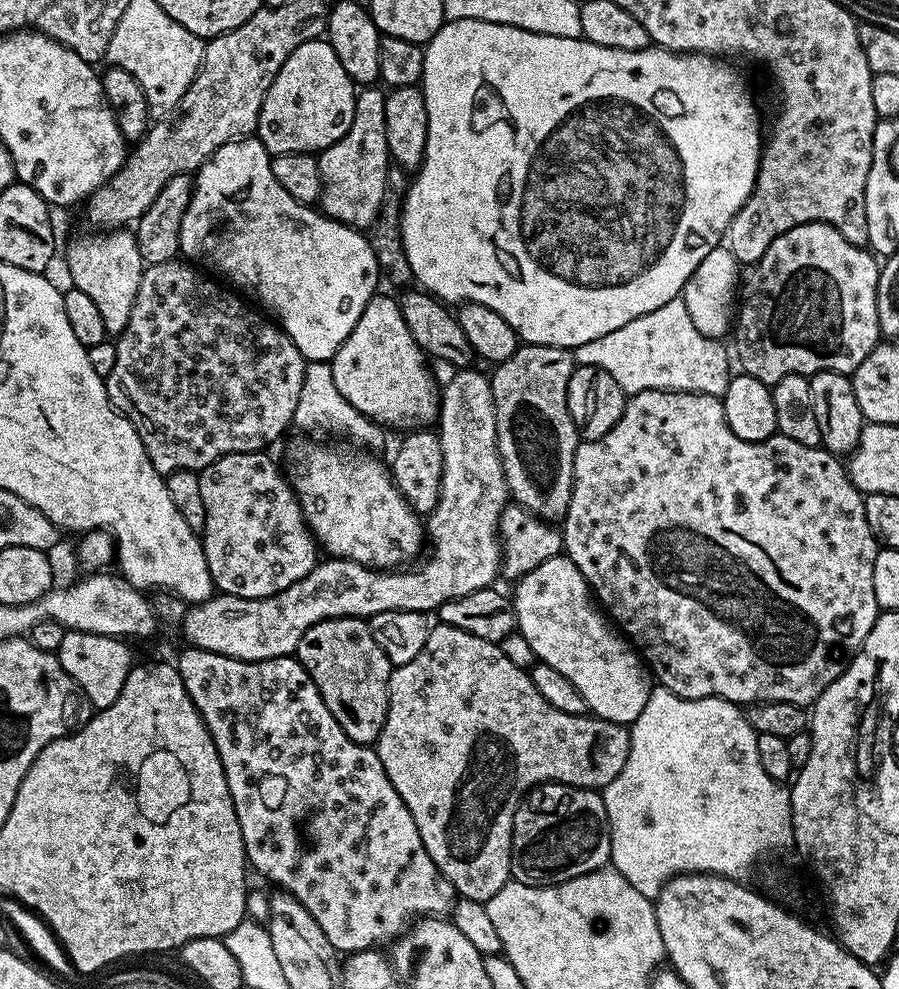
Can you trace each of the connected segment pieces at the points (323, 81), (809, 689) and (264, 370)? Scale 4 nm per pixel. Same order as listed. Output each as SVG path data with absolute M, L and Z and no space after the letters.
M327 39L306 42L286 58L270 90L266 90L255 135L272 156L295 152L319 154L350 130L357 91Z
M642 390L631 393L624 401L622 418L610 430L610 434L602 434L597 440L580 440L576 445L574 454L574 482L570 494L570 506L568 513L562 521L564 533L564 552L572 559L574 566L582 570L588 587L592 589L597 601L602 605L603 611L614 621L617 628L632 641L637 652L644 658L653 677L658 681L659 687L668 688L674 694L678 694L681 700L697 700L698 698L710 698L717 696L728 700L731 704L751 706L762 702L790 702L801 706L815 705L816 700L828 689L848 667L848 661L859 652L866 634L874 626L876 617L880 615L881 608L874 598L874 558L878 551L878 545L874 534L870 530L870 522L866 522L866 510L864 509L864 496L854 485L848 476L848 469L842 463L839 455L833 454L827 448L811 448L802 446L802 442L794 442L794 438L786 438L782 435L771 436L769 440L762 442L746 442L730 430L724 413L724 402L721 397L710 394L698 394L697 392L671 392L670 390Z
M180 258L145 267L142 282L138 282L134 310L130 310L130 322L126 322L126 330L122 330L115 337L117 357L114 368L106 378L110 402L128 418L128 421L134 426L134 430L138 430L138 438L142 438L142 446L146 446L146 454L150 458L150 462L154 462L154 470L158 470L160 475L165 478L178 470L196 472L210 466L216 460L231 457L237 452L262 452L271 449L271 444L287 428L290 428L294 410L298 410L298 394L302 394L302 378L306 361L304 355L298 350L298 346L294 346L294 342L285 334L283 328L269 319L263 311L257 310L247 299L241 298L235 291L225 287L223 283L215 284L211 280L211 278L213 279L211 275L208 277L203 274L208 275L199 267Z

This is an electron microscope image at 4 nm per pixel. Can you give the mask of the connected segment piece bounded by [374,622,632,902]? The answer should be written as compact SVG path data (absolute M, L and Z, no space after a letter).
M433 623L428 630L426 646L418 650L418 655L410 658L410 662L397 664L392 669L392 677L388 683L388 717L384 729L374 745L378 758L402 802L406 802L406 810L410 810L410 818L414 818L414 826L418 826L418 834L422 834L422 846L426 846L426 854L434 858L434 866L452 884L457 897L466 900L487 902L506 886L512 875L512 823L520 801L532 791L537 784L555 782L572 784L575 788L595 788L603 790L626 766L626 758L630 754L631 731L625 725L602 720L599 716L585 714L575 716L550 706L538 690L534 690L531 675L506 658L499 644L492 644L486 638L474 638L474 634L466 634L466 630L458 630L449 624Z

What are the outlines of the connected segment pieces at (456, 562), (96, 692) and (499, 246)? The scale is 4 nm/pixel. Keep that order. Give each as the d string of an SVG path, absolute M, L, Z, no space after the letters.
M469 366L453 371L451 373L453 376L448 380L448 385L446 383L443 385L440 394L438 435L442 442L442 486L440 487L438 506L434 506L434 510L427 513L426 516L426 540L430 545L430 548L432 544L432 557L430 557L429 560L421 559L415 566L408 566L403 570L381 570L379 568L368 568L366 565L359 564L353 560L324 558L317 563L316 567L310 570L310 574L306 574L306 578L294 582L294 586L286 586L286 590L282 590L270 598L238 598L237 596L213 594L209 600L204 600L201 604L191 605L188 612L185 614L182 633L184 632L185 638L188 639L187 643L194 648L210 650L214 654L222 654L223 656L238 658L239 660L269 660L270 658L278 658L279 656L292 656L296 651L298 642L302 638L302 634L306 634L306 630L310 630L310 626L314 626L323 620L342 618L343 616L370 618L374 614L385 612L386 610L410 610L411 612L432 614L440 609L446 602L450 602L454 598L462 598L466 594L474 594L474 590L482 590L483 588L489 587L489 585L495 581L492 579L494 579L495 576L499 577L501 575L500 519L502 518L502 510L510 502L510 497L508 494L508 487L506 486L506 474L502 470L502 458L498 454L498 422L496 421L496 411L494 410L492 381L485 375L485 373L483 376L482 373L475 372L474 369L475 367Z
M65 631L59 650L62 670L72 679L73 685L93 704L93 709L108 708L122 694L126 678L134 666L132 652L123 639L89 632Z
M448 20L448 21L447 21L447 22L445 22L445 24L444 24L444 25L443 25L443 26L442 26L442 27L440 27L440 28L439 28L439 30L438 30L438 31L437 31L437 32L436 32L436 33L435 33L435 34L434 34L434 38L433 38L433 39L432 39L432 40L430 40L430 41L428 41L428 43L427 43L427 45L426 45L426 47L425 47L425 48L424 48L424 79L423 79L423 81L422 81L422 91L423 91L423 94L424 94L424 101L425 101L425 102L426 102L426 118L427 118L427 119L428 119L428 129L427 129L427 130L426 130L426 150L425 150L425 151L424 151L424 160L423 160L423 161L422 161L422 163L421 163L421 164L420 164L420 166L419 166L419 168L417 168L417 169L415 169L415 172L414 172L414 179L413 179L413 180L412 180L412 181L411 181L411 183L409 183L409 186L408 186L408 192L407 192L407 193L406 193L406 194L405 194L405 196L404 196L404 206L403 206L403 212L402 212L402 214L401 214L401 220L400 220L400 238L401 238L401 242L402 242L402 246L403 246L403 247L404 247L404 248L405 248L405 254L406 254L406 259L407 259L407 261L408 261L408 262L410 262L410 270L411 270L411 271L412 271L412 280L413 280L413 281L415 281L415 283L416 283L416 284L417 284L417 282L418 282L418 283L420 283L420 284L417 284L417 285L419 285L419 287L420 287L420 288L421 288L421 289L423 289L423 291L425 291L425 292L427 292L427 293L429 293L429 294L431 294L431 295L433 295L433 296L435 296L435 297L437 297L437 298L439 298L439 299L440 299L440 300L441 300L441 301L443 301L443 303L444 303L444 304L445 304L445 305L448 305L448 306L459 306L459 305L461 305L461 304L466 304L466 303L470 303L470 304L481 304L481 305L482 305L482 306L490 306L490 310L494 310L494 311L495 311L495 312L497 312L497 313L498 313L498 314L502 314L502 318L506 318L506 322L510 322L510 326L511 326L511 327L512 327L512 328L513 328L513 330L515 330L515 331L516 331L516 335L517 335L517 337L519 337L519 339L520 339L520 340L521 340L521 341L523 341L523 343L524 343L524 344L545 344L545 345L546 345L546 346L554 346L554 347L555 347L555 348L566 348L566 349L569 349L569 350L575 350L575 348L577 348L577 347L578 347L578 346L582 346L582 342L594 342L594 338L602 338L602 334L610 334L610 330L618 330L618 329L619 329L619 328L621 328L621 327L622 327L622 326L626 326L626 322L634 322L634 318L638 318L638 317L639 317L639 316L641 316L641 315L642 315L642 314L650 314L650 313L651 313L651 312L653 312L653 311L654 311L654 310L658 310L658 306L666 306L666 302L670 302L670 301L671 301L671 300L675 300L675 299L677 299L677 297L679 297L679 296L680 296L680 295L681 295L681 293L683 293L683 290L684 290L684 287L685 287L685 286L686 286L686 282L687 282L687 281L688 281L688 279L689 279L689 278L690 278L690 274L694 274L694 270L698 270L698 262L702 262L702 258L706 258L706 254L710 254L710 250L714 250L714 249L715 249L715 248L718 248L718 247L721 247L721 244L722 244L722 241L723 241L723 239L724 239L724 231L726 231L726 230L727 230L727 229L728 229L728 227L729 227L729 226L730 226L730 222L731 222L731 221L732 221L732 219L733 219L733 218L734 218L734 214L738 214L738 210L742 210L742 206L743 206L743 205L744 205L744 203L745 203L745 202L746 202L746 198L750 198L750 194L751 194L751 193L752 193L752 191L753 191L753 190L754 190L754 182L755 182L755 181L756 181L756 179L757 179L757 178L758 178L758 170L759 170L759 169L760 169L760 153L761 153L761 151L762 151L762 132L761 132L761 136L760 136L760 112L759 112L759 110L758 110L758 109L756 109L756 104L755 104L755 102L754 102L754 101L752 101L752 96L751 96L751 94L750 94L750 93L748 93L748 88L747 88L747 86L746 86L746 85L744 85L744 84L743 84L743 82L742 82L742 81L740 81L740 76L739 76L739 74L738 74L738 73L736 73L736 72L735 72L735 70L734 70L734 69L732 69L732 68L731 68L731 66L730 66L730 65L728 65L728 64L731 64L731 63L729 63L729 61L728 61L728 60L727 60L727 59L724 59L724 58L721 58L721 57L719 57L719 56L706 56L706 55L704 55L704 53L703 53L703 52L685 52L685 53L683 53L683 54L681 54L681 53L679 53L679 52L671 52L671 51L670 51L670 50L666 50L666 49L665 49L665 48L657 48L657 47L655 47L655 46L649 46L649 47L647 47L647 48L643 48L643 49L642 49L642 50L614 50L614 49L613 49L613 48L611 48L611 47L610 47L610 46L598 46L598 45L597 45L597 44L595 44L595 43L594 43L594 42L590 42L590 41L589 41L589 40L586 40L586 39L583 39L583 38L554 38L554 37L553 37L553 36L551 36L551 35L550 35L550 34L538 34L538 33L537 33L537 32L531 32L531 31L530 31L530 30L522 30L522 29L521 29L521 28L515 28L515 27L514 27L514 26L506 26L506 25L505 25L505 24L495 24L495 23L494 23L494 22L486 22L486 21L485 21L485 20Z

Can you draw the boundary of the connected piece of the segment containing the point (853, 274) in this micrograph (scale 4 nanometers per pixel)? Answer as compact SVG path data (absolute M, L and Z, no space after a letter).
M829 224L794 226L794 230L774 238L760 261L740 273L738 315L734 320L739 367L769 386L786 374L810 378L816 372L855 372L882 340L876 301L881 267L881 261L867 247L846 242Z

